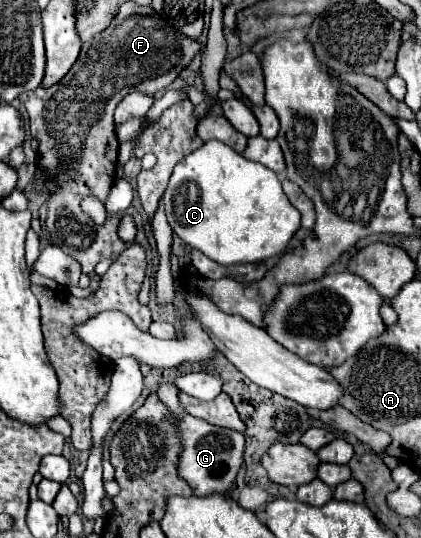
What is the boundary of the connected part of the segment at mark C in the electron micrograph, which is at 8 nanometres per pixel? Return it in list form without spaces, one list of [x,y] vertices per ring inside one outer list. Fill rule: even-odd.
[[[222,141],[204,143],[200,149],[184,157],[174,167],[162,199],[166,207],[168,225],[172,227],[172,231],[186,245],[202,251],[218,265],[258,263],[258,261],[264,263],[270,257],[286,253],[294,233],[300,229],[298,211],[294,209],[294,205],[290,205],[290,201],[286,201],[278,175],[260,163],[244,159],[240,153],[236,153]]]

